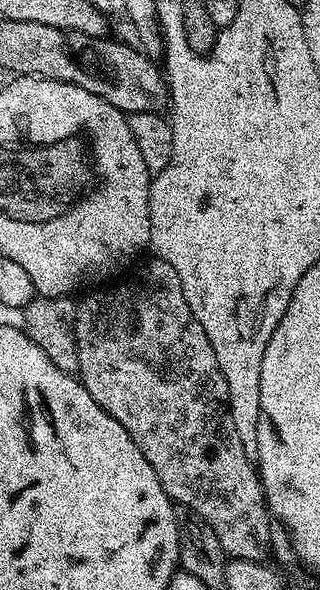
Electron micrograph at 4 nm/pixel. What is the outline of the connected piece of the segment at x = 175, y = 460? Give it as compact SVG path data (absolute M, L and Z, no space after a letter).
M156 255L151 256L151 261L145 261L146 260L143 260L141 264L129 274L129 276L122 279L127 279L127 281L119 280L117 282L119 285L116 286L115 289L106 289L110 287L95 288L93 291L85 294L87 297L84 298L83 301L79 300L77 302L78 310L76 311L76 323L74 324L74 330L76 331L76 347L78 348L78 354L80 355L77 376L80 378L83 387L88 391L88 395L92 395L92 399L96 399L96 403L100 403L100 407L104 407L104 411L108 411L108 415L112 415L112 419L116 419L116 423L120 423L120 427L124 427L124 431L128 431L128 435L132 435L132 443L136 443L136 447L140 447L140 451L144 451L144 459L148 459L148 463L152 463L152 471L156 471L156 479L160 479L164 491L170 496L170 500L174 502L175 506L182 508L183 505L183 510L194 513L200 519L204 519L204 523L208 523L208 527L212 527L212 531L216 531L216 539L220 539L220 547L226 553L227 558L237 559L239 561L266 561L267 558L269 558L268 555L270 553L270 521L272 522L272 514L270 508L266 505L266 496L262 490L262 478L258 476L255 462L252 460L251 454L244 451L244 443L240 443L240 435L236 431L236 423L232 423L230 404L228 403L228 383L220 371L220 363L216 359L216 351L212 351L212 343L208 339L208 335L204 331L200 319L196 319L196 315L192 315L192 307L188 307L188 299L184 299L184 287L180 283L180 275L176 275L174 268L170 266L168 262L161 261Z

